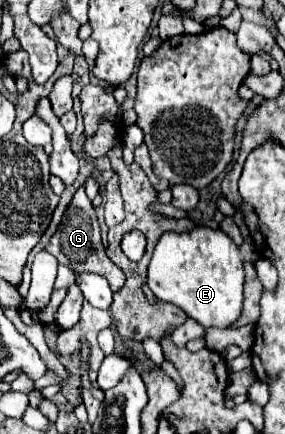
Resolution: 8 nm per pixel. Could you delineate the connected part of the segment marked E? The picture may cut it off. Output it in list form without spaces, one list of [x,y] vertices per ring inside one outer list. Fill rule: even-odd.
[[[196,227],[188,233],[166,231],[154,249],[148,267],[148,285],[160,301],[180,307],[202,327],[226,329],[240,317],[242,311],[242,261],[257,259],[258,253],[256,248],[254,250],[254,244],[243,243],[236,247],[232,239],[220,229]]]

